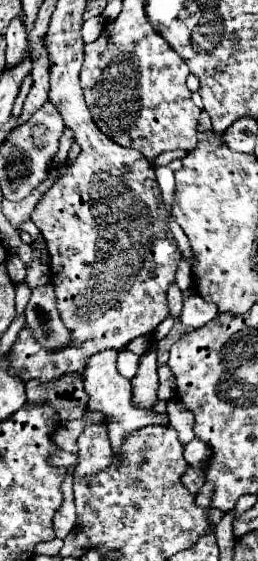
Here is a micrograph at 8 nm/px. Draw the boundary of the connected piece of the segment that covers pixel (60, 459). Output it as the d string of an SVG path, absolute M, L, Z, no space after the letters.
M57 451L51 457L51 463L57 465L57 467L69 467L69 465L77 463L77 455L75 453L67 453L67 451Z

